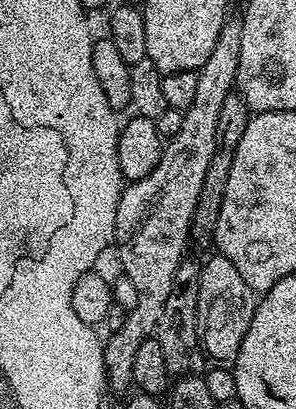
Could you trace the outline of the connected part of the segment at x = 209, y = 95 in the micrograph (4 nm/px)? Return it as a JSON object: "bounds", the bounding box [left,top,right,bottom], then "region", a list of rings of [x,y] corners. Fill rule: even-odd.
{"bounds":[104,16,243,393],"region":[[[226,16],[223,31],[219,31],[219,39],[211,51],[211,59],[207,59],[207,63],[203,63],[203,67],[197,70],[199,84],[195,90],[195,100],[191,103],[191,107],[183,111],[185,114],[183,127],[179,127],[179,132],[164,142],[155,171],[143,175],[143,179],[128,182],[121,191],[119,207],[115,211],[113,241],[115,249],[117,245],[117,257],[121,260],[120,272],[127,279],[131,279],[131,284],[135,286],[135,292],[139,295],[139,303],[135,303],[135,307],[124,314],[125,322],[118,327],[117,333],[110,335],[109,341],[107,337],[104,342],[107,381],[112,392],[114,389],[115,392],[121,393],[133,385],[135,351],[139,351],[139,343],[156,334],[157,320],[163,312],[163,303],[167,303],[167,295],[171,295],[171,283],[175,283],[175,271],[186,256],[185,244],[188,246],[191,241],[189,228],[195,215],[195,203],[199,203],[199,191],[203,191],[203,178],[207,176],[207,167],[211,167],[211,159],[217,150],[219,110],[222,109],[223,102],[234,92],[237,84],[239,43],[243,43],[243,23],[240,16],[233,16]]]}

